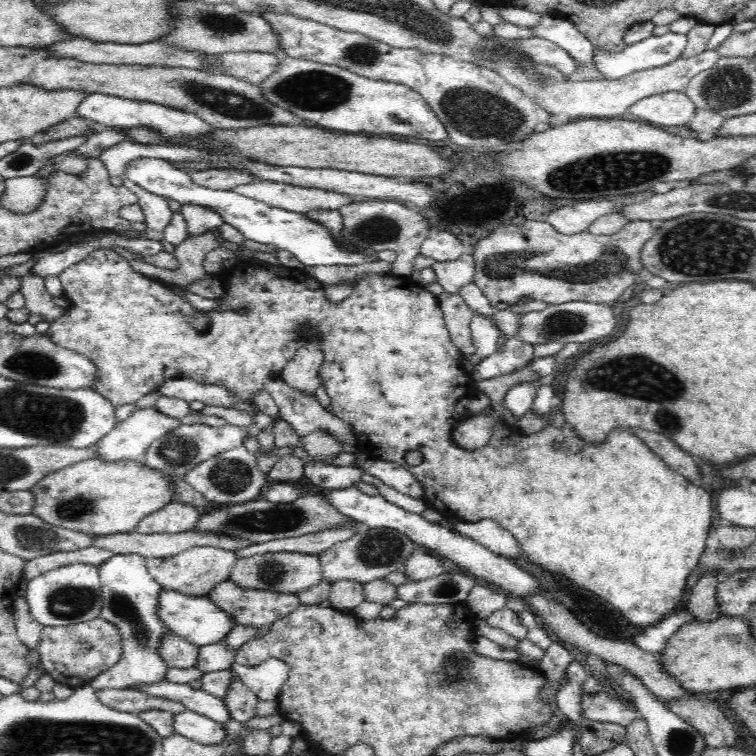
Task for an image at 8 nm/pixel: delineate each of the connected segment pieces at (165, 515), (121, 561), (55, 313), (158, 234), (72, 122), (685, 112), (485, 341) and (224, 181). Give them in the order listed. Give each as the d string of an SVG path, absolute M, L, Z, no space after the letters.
M174 500L160 510L142 518L136 526L136 531L141 534L169 534L190 531L196 526L200 513L197 508Z
M115 553L112 558L106 559L106 562L102 562L97 567L100 575L103 600L99 617L106 619L108 622L113 622L118 627L123 649L121 650L121 659L112 668L96 676L89 685L95 690L106 690L108 688L122 690L133 688L134 686L144 686L144 684L150 684L150 682L151 684L156 684L160 680L167 680L166 670L168 670L169 666L162 659L162 655L160 655L160 642L162 642L164 634L171 634L172 632L166 628L166 623L158 615L158 598L160 598L162 587L149 573L145 557L141 554Z
M28 274L21 278L22 295L25 297L25 308L30 314L44 316L47 322L52 323L60 318L64 309L52 301L52 296L45 288L45 280L38 274Z
M124 175L122 176L122 185L128 187L132 193L136 193L137 203L142 207L145 216L145 229L143 231L128 231L127 235L161 242L162 238L164 239L163 230L170 224L173 213L168 207L166 199L144 190Z
M75 115L38 132L30 138L29 142L37 146L41 143L62 140L68 137L89 135L90 132L95 132L98 126L98 123L94 120Z
M682 90L680 92L664 92L643 98L635 102L629 108L629 112L634 118L638 118L638 121L653 126L686 126L689 124L689 120L692 120L696 109L698 108L694 106L694 103L686 96L685 91Z
M475 314L471 321L472 344L476 350L472 356L469 356L464 363L467 372L472 374L476 370L476 366L484 360L484 358L494 354L498 348L499 330L493 325L486 316Z
M210 168L210 170L190 173L191 179L196 184L218 190L232 191L232 188L236 188L236 186L256 180L247 170L238 170L237 168Z

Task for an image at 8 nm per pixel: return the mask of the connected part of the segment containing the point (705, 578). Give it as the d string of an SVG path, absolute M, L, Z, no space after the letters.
M715 572L702 575L695 583L686 597L686 609L694 618L702 622L712 622L722 616L716 594L718 583Z

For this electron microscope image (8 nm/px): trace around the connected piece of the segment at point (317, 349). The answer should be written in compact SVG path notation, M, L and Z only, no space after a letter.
M319 340L301 346L290 362L283 368L280 378L307 396L314 396L320 388L320 366L324 353Z

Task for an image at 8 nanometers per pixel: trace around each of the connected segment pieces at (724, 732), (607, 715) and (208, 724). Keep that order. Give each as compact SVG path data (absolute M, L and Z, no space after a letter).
M698 697L662 700L678 716L691 724L705 739L710 748L734 748L738 736L736 730L715 703Z
M600 691L581 696L582 716L598 722L613 722L622 726L632 724L641 714L625 700L613 698Z
M189 710L174 714L174 732L202 745L220 745L227 738L223 723Z

